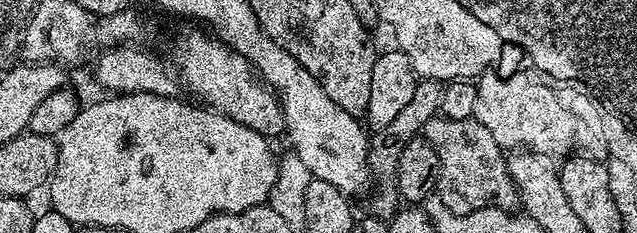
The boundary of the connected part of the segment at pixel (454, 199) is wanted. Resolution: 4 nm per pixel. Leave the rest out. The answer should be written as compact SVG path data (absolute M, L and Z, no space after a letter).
M436 116L422 129L427 142L434 145L438 157L438 189L436 193L446 210L454 214L476 212L485 206L501 206L513 211L519 205L518 192L509 176L507 155L492 140L492 132L484 124L468 120L448 120Z

